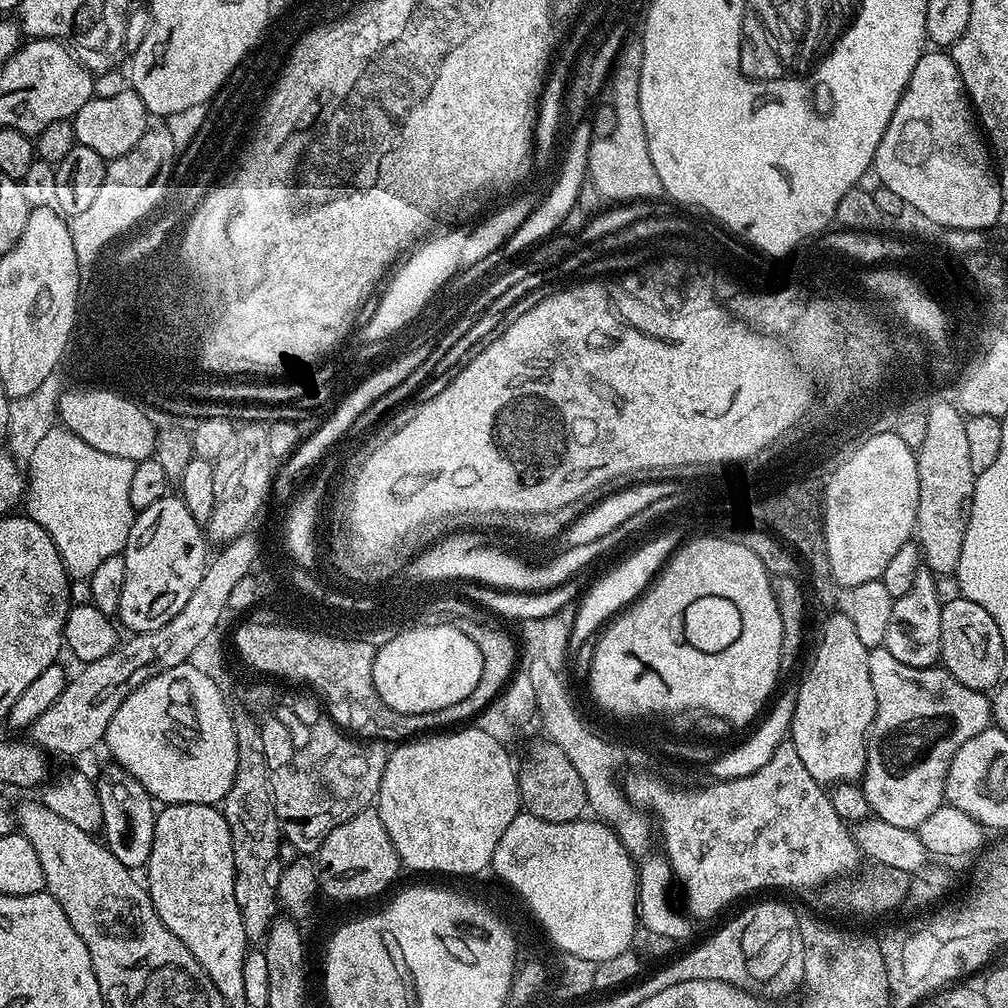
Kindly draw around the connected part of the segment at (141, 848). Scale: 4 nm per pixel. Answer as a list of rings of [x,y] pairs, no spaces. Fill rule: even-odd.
[[[112,762],[109,765],[109,776],[104,776],[101,780],[95,781],[96,793],[102,802],[102,822],[104,823],[102,839],[114,854],[114,858],[118,858],[118,862],[122,862],[122,866],[133,870],[143,869],[150,858],[150,850],[154,850],[154,826],[156,825],[158,808],[151,794],[142,786],[142,782],[138,782],[128,775],[119,764]]]

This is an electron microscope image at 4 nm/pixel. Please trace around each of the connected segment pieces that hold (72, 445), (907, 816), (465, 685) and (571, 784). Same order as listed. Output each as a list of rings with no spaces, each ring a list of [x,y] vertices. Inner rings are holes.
[[[57,426],[41,439],[26,466],[28,481],[24,500],[25,513],[50,534],[69,577],[87,579],[101,562],[123,551],[136,513],[130,502],[130,483],[136,469],[135,461],[95,450],[94,446],[83,442],[72,431]]]
[[[883,646],[868,649],[868,661],[876,713],[868,731],[866,766],[862,777],[864,797],[875,819],[890,822],[890,826],[918,830],[930,814],[946,803],[946,774],[950,770],[950,762],[954,762],[954,754],[958,754],[958,750],[962,750],[962,745],[970,742],[974,734],[982,734],[982,730],[993,723],[992,702],[985,693],[962,686],[962,682],[958,682],[958,678],[954,678],[944,667],[906,666],[906,662],[898,662],[898,658],[894,658],[894,654]]]
[[[418,624],[414,628],[400,630],[396,637],[377,647],[374,658],[374,686],[390,710],[398,714],[426,714],[434,710],[442,710],[446,706],[454,706],[454,702],[462,702],[474,686],[478,686],[478,678],[482,678],[484,653],[461,630],[450,625],[424,626]]]
[[[543,742],[532,748],[528,761],[518,768],[520,803],[523,811],[546,822],[574,822],[589,811],[586,788],[563,750],[553,742]]]

